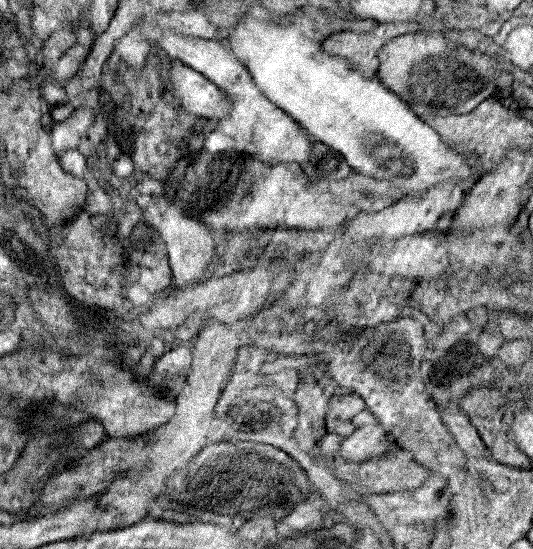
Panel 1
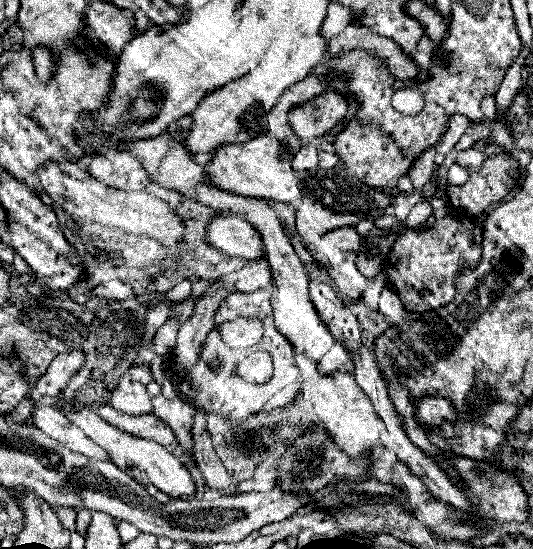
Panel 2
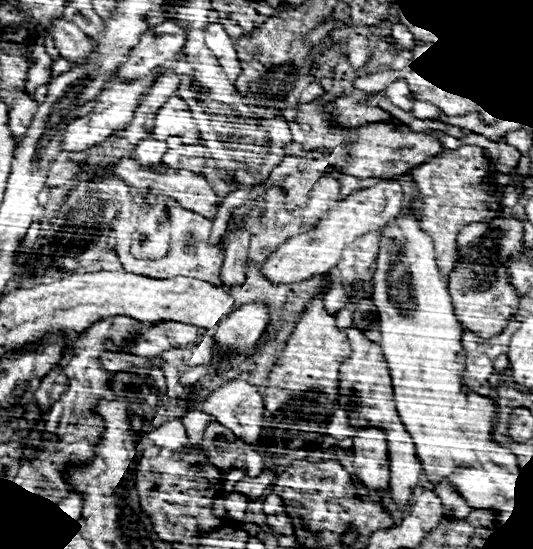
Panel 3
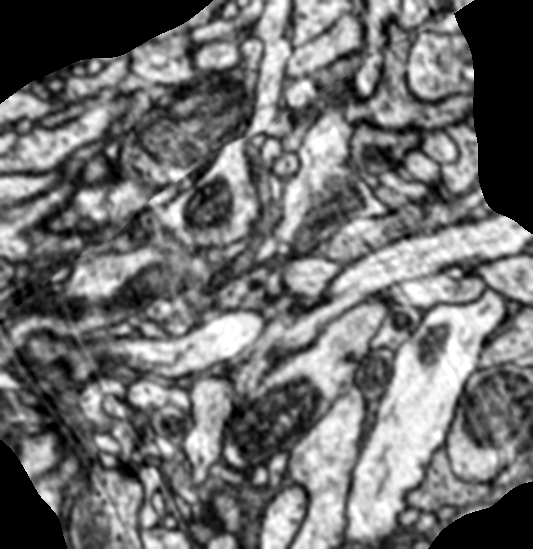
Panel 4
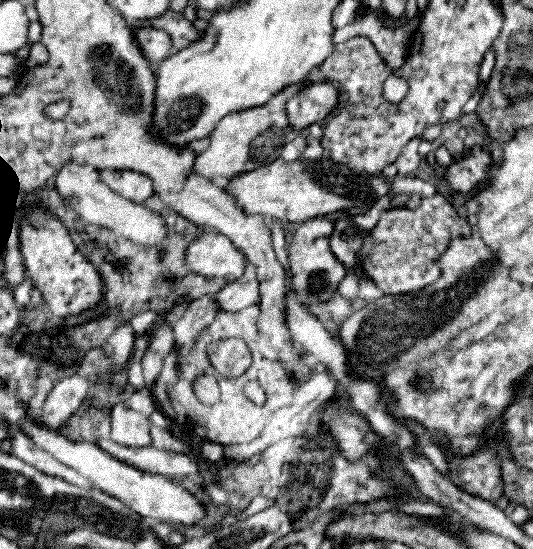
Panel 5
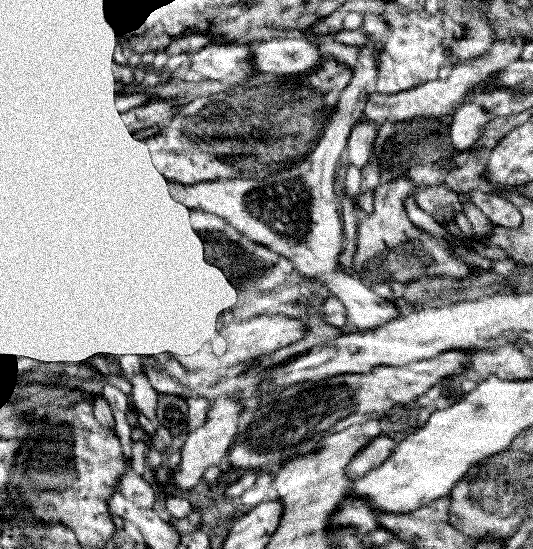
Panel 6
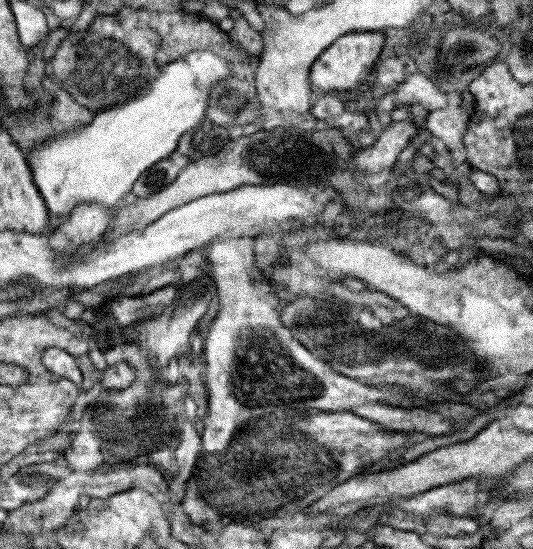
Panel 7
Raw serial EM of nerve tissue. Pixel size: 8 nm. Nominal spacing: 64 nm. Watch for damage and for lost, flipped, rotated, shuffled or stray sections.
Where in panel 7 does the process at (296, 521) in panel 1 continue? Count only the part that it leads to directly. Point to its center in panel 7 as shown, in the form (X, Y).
(250, 548)

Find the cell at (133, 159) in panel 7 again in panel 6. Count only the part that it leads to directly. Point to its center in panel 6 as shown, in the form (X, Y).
(486, 423)

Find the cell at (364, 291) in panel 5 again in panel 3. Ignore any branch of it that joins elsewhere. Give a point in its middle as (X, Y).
(171, 435)

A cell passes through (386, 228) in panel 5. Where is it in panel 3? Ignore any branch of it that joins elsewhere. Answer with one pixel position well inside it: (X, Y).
(176, 489)

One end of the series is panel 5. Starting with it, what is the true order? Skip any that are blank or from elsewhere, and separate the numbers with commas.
5, 2, 3, 1, 4, 6, 7

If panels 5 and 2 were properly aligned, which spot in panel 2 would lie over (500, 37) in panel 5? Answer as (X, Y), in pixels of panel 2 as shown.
(526, 59)

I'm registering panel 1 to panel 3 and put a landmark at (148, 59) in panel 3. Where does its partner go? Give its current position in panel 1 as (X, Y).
(413, 488)

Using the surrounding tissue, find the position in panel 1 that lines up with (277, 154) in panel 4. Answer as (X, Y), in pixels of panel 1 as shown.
(342, 417)

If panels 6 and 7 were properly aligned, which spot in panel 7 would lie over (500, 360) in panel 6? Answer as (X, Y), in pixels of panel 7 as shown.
(101, 220)

